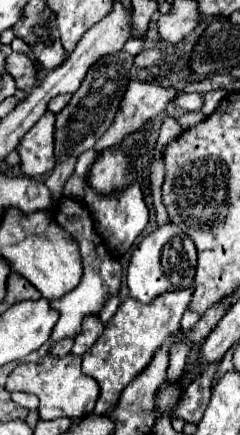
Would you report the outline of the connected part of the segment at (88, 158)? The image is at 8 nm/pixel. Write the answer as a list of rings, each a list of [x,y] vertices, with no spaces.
[[[88,150],[88,152],[84,152],[84,154],[80,156],[78,164],[76,164],[76,172],[80,172],[80,176],[84,178],[86,172],[88,172],[88,168],[94,164],[94,160],[96,160],[96,150]]]

